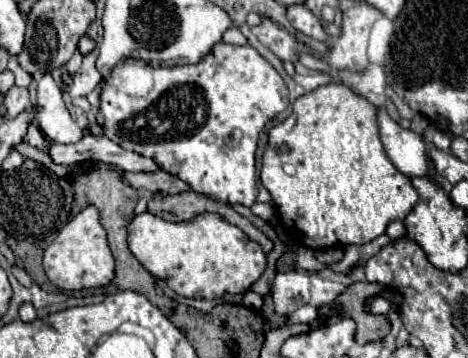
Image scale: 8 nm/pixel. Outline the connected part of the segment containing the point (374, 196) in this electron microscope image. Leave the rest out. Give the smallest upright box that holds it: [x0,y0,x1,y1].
[260,83,418,249]

